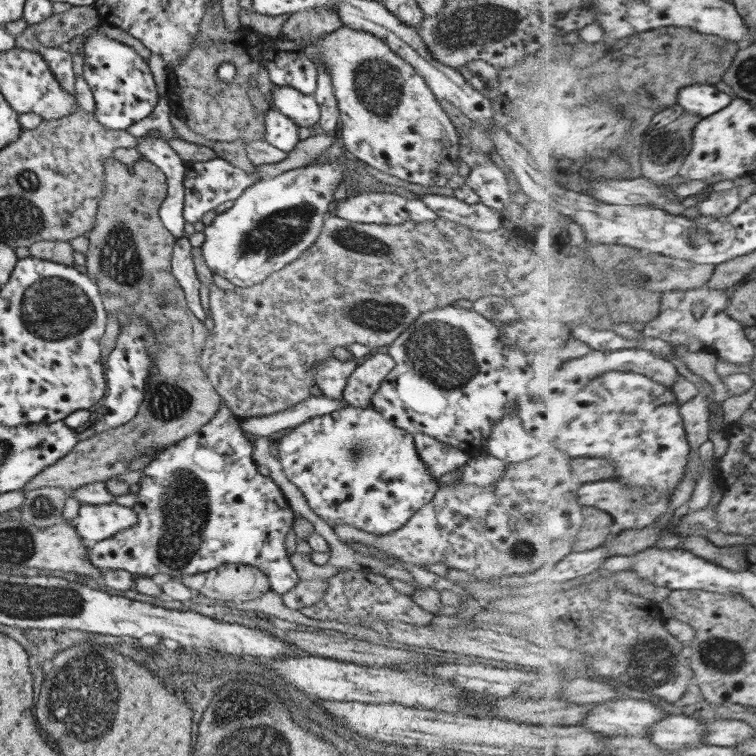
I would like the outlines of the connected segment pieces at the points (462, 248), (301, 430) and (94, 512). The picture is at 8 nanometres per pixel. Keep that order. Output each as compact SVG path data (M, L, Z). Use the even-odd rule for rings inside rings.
M330 213L326 216L320 236L316 239L316 242L304 251L298 259L292 261L284 268L280 268L279 271L272 272L272 274L262 280L260 283L241 288L236 286L234 291L224 291L217 287L213 282L213 272L210 272L206 261L203 257L202 247L192 247L191 253L195 265L195 271L197 278L201 284L207 285L210 289L210 296L208 298L208 306L212 313L212 330L207 332L206 345L200 356L199 364L202 366L203 371L215 388L215 392L221 397L224 404L238 417L242 419L251 419L255 416L268 416L287 408L296 406L296 404L308 399L310 394L310 386L314 386L315 380L313 375L313 366L324 360L330 360L334 358L332 355L332 349L336 347L345 347L354 343L362 344L372 351L385 350L392 342L396 340L400 333L406 331L411 324L414 324L418 317L429 310L436 310L442 308L442 306L448 306L456 300L470 300L475 301L482 296L490 296L490 294L508 294L512 290L516 292L522 292L526 290L526 286L522 286L522 269L518 270L516 266L510 266L512 270L508 270L508 274L498 274L496 272L496 254L504 254L508 248L508 238L506 238L507 230L498 230L498 232L484 233L483 231L475 231L464 225L452 222L447 218L437 217L436 220L428 221L425 223L417 223L416 221L406 221L402 224L364 224L362 222L350 222L344 220L339 216L335 216ZM468 248L472 250L478 250L477 254L484 254L486 252L486 258L490 258L492 262L492 268L490 268L490 274L468 274L468 262L466 262L466 256L468 256Z
M344 407L343 409L335 410L322 416L314 416L310 420L304 421L300 426L292 428L289 432L284 435L281 439L279 436L275 438L277 444L277 450L279 451L280 458L278 459L283 467L283 472L287 476L288 480L295 484L306 498L309 506L331 527L335 524L346 524L357 528L358 530L364 530L373 535L387 535L399 528L402 528L411 518L412 515L422 508L425 504L428 504L439 489L439 483L437 480L430 476L428 469L424 465L422 460L415 449L413 441L413 435L406 432L404 429L397 427L394 423L386 420L376 409L369 408L358 408L358 407Z
M108 503L101 505L82 505L72 523L77 534L91 542L98 542L117 532L133 527L138 522L132 507Z

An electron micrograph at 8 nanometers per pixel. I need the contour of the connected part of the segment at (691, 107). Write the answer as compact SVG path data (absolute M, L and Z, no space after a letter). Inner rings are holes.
M703 83L683 88L679 94L679 103L688 112L709 117L728 108L736 98L718 90L716 85Z

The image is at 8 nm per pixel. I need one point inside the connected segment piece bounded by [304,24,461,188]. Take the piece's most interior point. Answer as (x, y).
(391, 121)

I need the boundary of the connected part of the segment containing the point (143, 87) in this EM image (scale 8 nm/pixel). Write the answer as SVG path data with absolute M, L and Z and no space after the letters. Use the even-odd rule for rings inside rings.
M102 30L93 32L83 38L84 52L84 80L90 86L93 98L95 100L94 116L98 119L100 124L103 124L104 128L110 128L110 130L125 130L128 129L131 124L140 122L148 116L156 104L158 104L158 92L156 91L156 83L154 83L154 77L150 73L150 66L146 59L143 59L131 45L122 44L112 37L108 38L108 35Z

